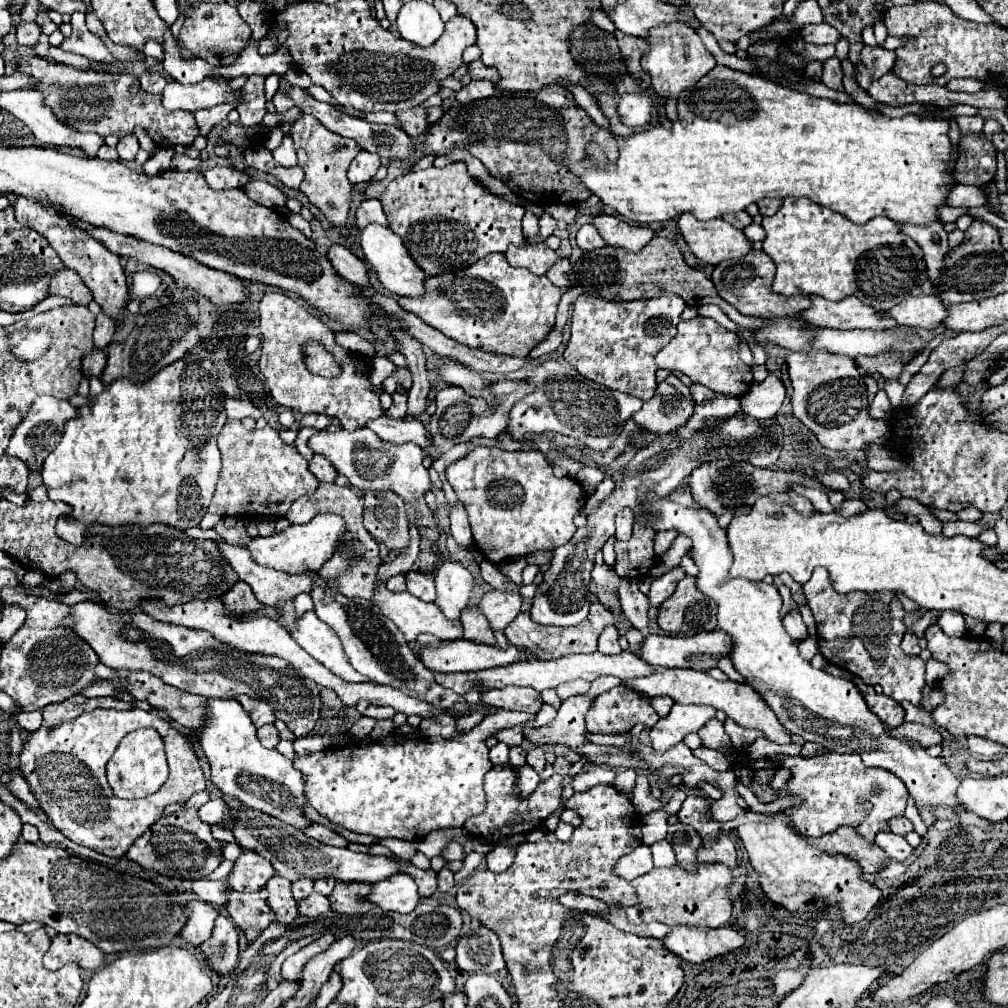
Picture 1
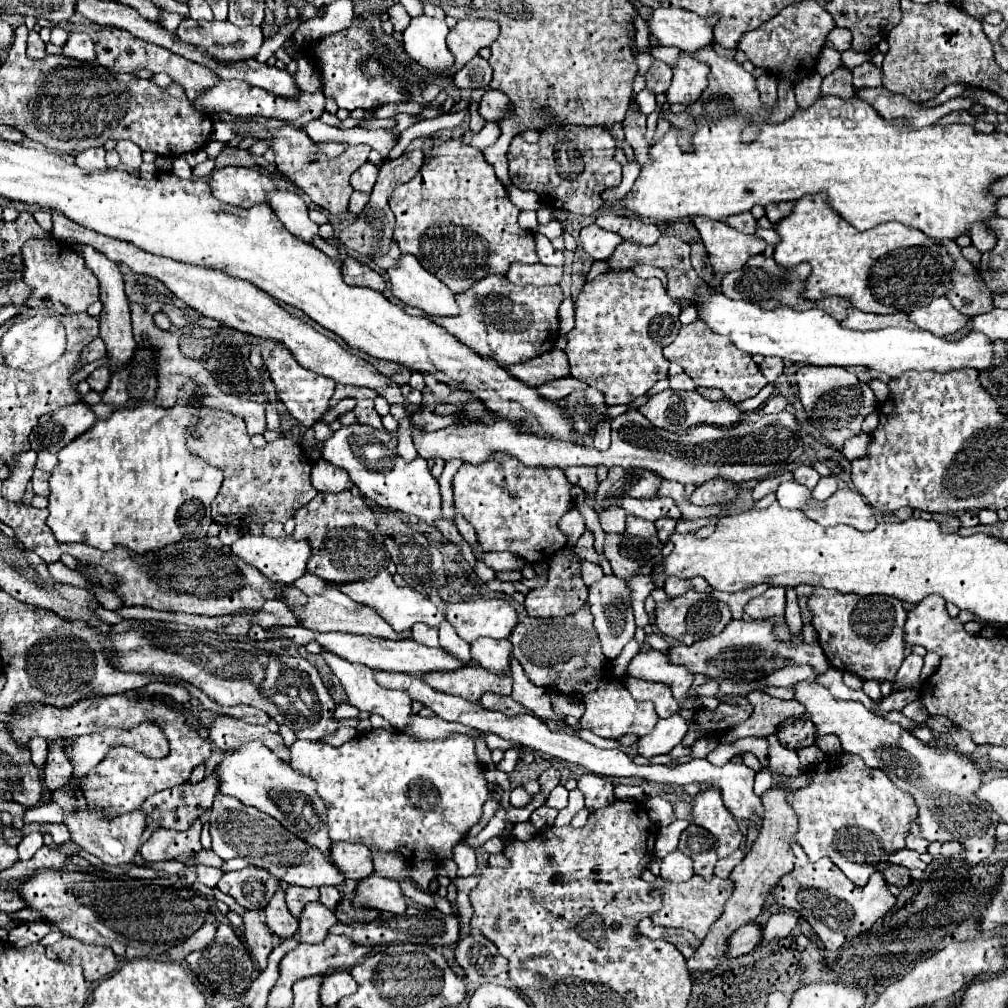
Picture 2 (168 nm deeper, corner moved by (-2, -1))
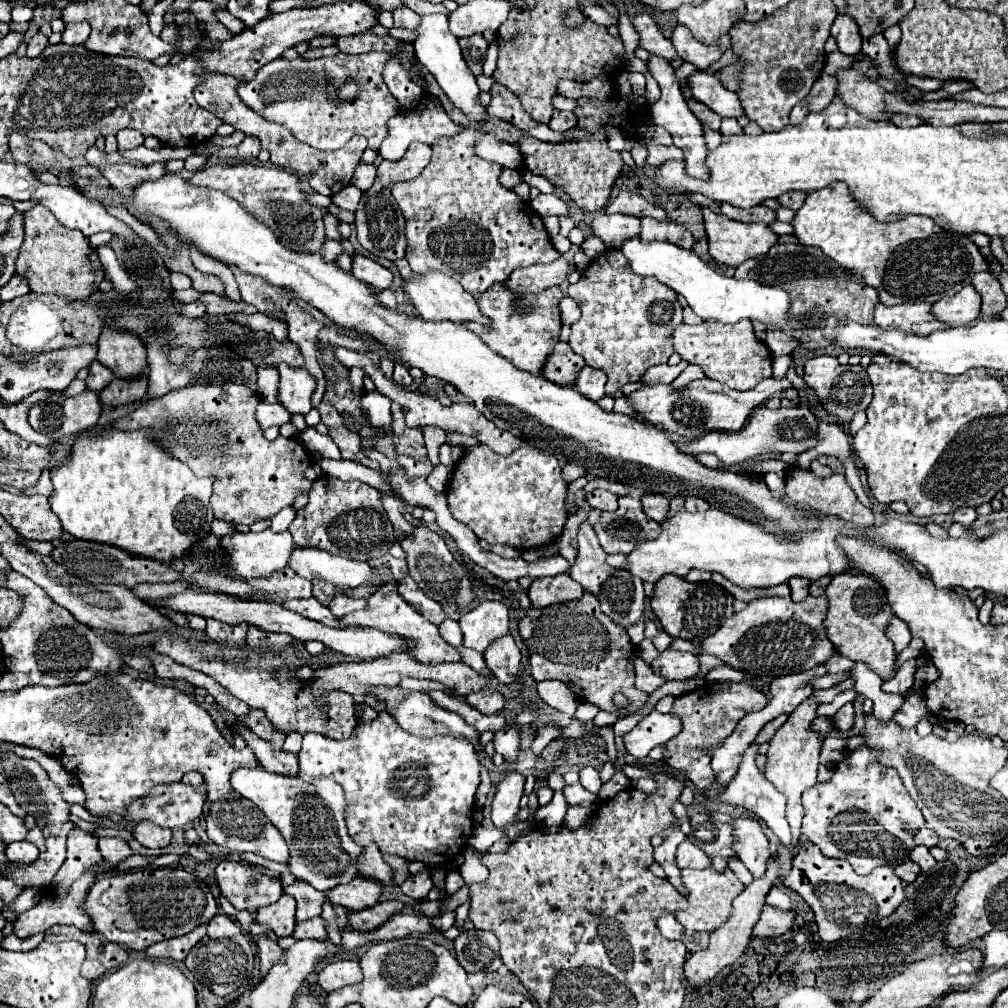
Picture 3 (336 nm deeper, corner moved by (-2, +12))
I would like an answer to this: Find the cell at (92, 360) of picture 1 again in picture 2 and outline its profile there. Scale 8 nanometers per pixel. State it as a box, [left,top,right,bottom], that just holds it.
[87,367,111,391]

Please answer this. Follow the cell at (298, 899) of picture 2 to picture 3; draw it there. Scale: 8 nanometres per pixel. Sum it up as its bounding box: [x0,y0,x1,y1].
[283,880,325,922]

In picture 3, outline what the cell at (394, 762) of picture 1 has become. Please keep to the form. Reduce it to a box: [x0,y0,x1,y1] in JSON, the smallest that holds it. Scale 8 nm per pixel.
[299,712,481,866]

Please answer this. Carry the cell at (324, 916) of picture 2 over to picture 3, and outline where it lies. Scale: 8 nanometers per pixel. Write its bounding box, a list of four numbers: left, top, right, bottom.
[293,918,327,940]

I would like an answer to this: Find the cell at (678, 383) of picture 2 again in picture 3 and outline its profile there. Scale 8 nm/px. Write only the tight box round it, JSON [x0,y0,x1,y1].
[641,362,687,386]

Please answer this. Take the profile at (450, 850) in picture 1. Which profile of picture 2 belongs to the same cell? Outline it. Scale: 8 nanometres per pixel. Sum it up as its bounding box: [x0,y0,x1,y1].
[453,845,477,877]

